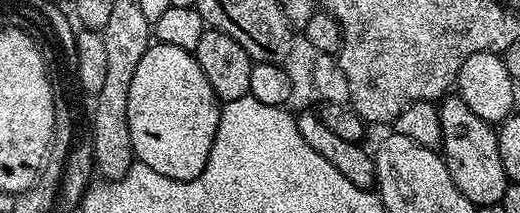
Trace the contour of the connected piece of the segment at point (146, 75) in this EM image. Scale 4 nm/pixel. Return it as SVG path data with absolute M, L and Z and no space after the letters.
M158 42L150 45L135 69L131 93L127 93L127 125L131 129L131 145L136 162L175 181L199 177L207 165L207 157L211 157L211 145L215 141L220 116L218 97L211 89L207 77L203 77L203 69L199 69L196 58L188 51L175 49L175 45Z

